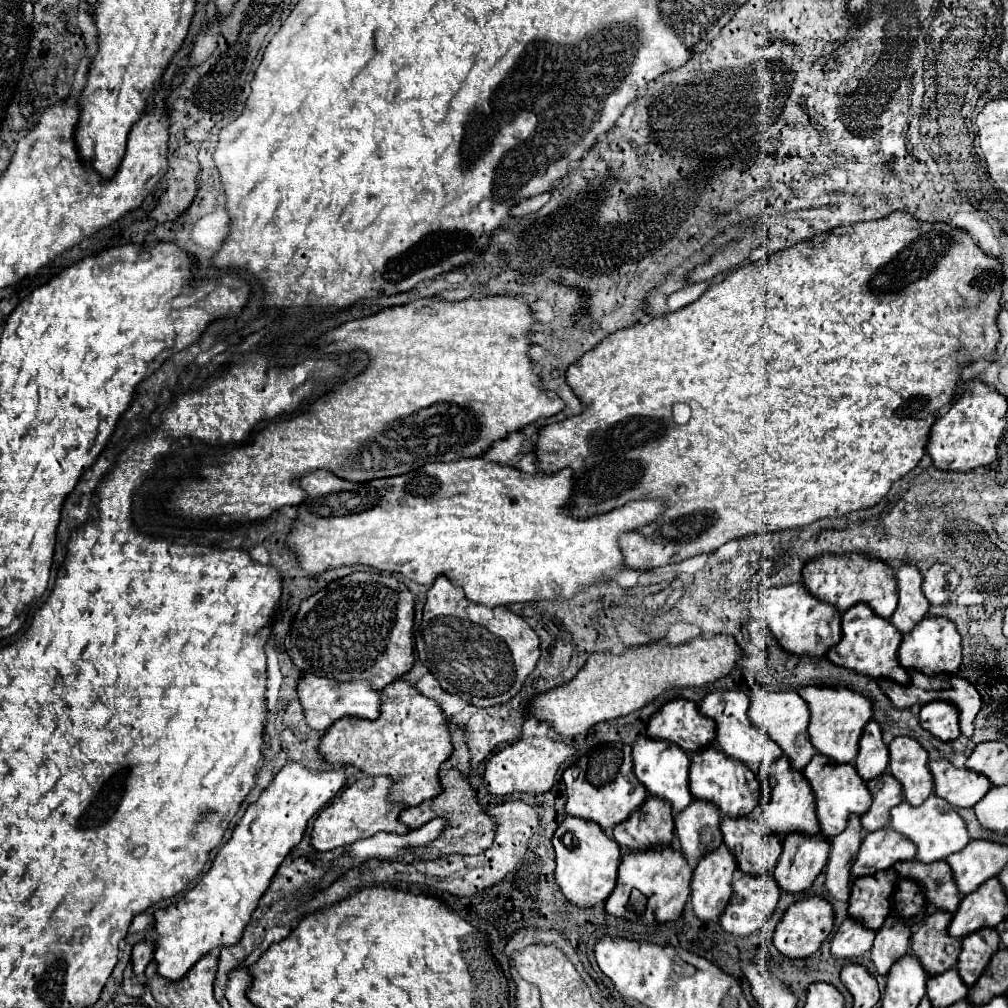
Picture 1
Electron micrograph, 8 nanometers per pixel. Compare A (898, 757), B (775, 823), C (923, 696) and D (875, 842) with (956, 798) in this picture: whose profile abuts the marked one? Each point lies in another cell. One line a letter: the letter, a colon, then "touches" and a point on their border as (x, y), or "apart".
A: touches (932, 776)
B: apart
C: apart
D: apart

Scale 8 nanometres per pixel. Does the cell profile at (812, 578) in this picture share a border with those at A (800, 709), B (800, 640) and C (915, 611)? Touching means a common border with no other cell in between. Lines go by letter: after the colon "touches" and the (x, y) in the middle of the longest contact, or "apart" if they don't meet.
A: apart
B: touches (820, 599)
C: touches (897, 594)

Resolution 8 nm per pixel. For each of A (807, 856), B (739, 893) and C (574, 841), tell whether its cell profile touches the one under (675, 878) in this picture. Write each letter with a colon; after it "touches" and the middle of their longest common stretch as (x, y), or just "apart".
A: apart
B: apart
C: touches (617, 872)

